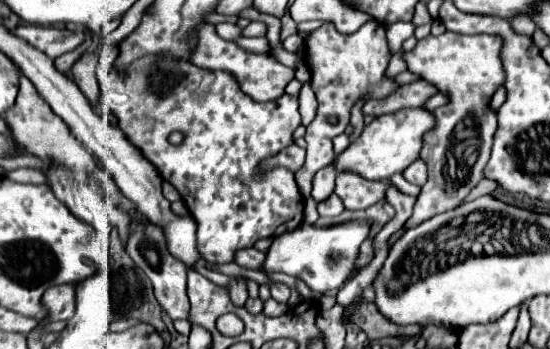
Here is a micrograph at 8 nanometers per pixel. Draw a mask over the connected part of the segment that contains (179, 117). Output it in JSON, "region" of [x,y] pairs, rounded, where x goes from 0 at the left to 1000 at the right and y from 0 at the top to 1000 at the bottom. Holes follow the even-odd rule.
{"region":[[[260,160],[238,178],[231,195],[202,195],[191,241],[184,241],[187,292],[209,327],[216,367],[227,390],[267,447],[267,458],[289,487],[293,510],[315,527],[358,630],[358,722],[380,756],[413,756],[438,711],[456,711],[471,682],[496,682],[536,659],[551,630],[551,567],[533,516],[533,493],[522,481],[496,481],[471,504],[464,493],[467,464],[522,424],[533,407],[533,372],[547,355],[540,315],[540,275],[511,275],[493,292],[464,292],[435,258],[427,218],[409,201],[391,201],[391,235],[380,246],[369,287],[355,287],[351,269],[369,229],[369,195],[344,172],[311,160]],[[315,372],[336,384],[329,418],[307,413],[304,390]]]}

